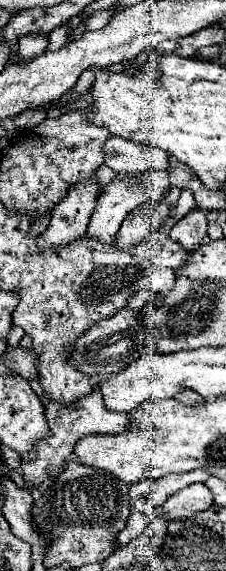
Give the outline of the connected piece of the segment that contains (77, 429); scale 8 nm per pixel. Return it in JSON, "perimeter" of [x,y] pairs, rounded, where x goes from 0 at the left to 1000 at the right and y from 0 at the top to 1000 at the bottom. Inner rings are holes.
{"perimeter":[[[420,674],[412,685],[385,695],[367,695],[367,702],[332,702],[314,716],[279,716],[279,709],[226,709],[226,702],[208,702],[208,709],[190,713],[199,713],[199,730],[208,730],[226,762],[155,776],[155,793],[137,793],[137,800],[93,800],[93,821],[102,821],[102,839],[119,846],[119,856],[173,856],[190,853],[199,842],[243,842],[270,821],[288,821],[305,800],[332,790],[332,776],[350,769],[385,762],[420,762],[420,758],[509,762],[509,758],[562,755],[571,748],[571,723],[509,723],[473,716],[438,674]]]}

